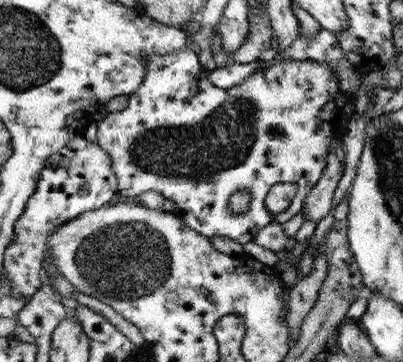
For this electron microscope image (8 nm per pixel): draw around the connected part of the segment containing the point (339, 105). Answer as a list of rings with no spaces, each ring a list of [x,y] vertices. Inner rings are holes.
[[[272,35],[271,46],[266,56],[261,59],[264,64],[258,68],[258,72],[254,72],[241,84],[227,90],[211,88],[209,77],[206,73],[202,73],[197,67],[197,57],[192,49],[186,47],[181,50],[176,50],[175,52],[168,52],[167,54],[147,56],[147,72],[142,86],[139,87],[133,95],[129,95],[128,104],[123,110],[109,113],[105,119],[97,123],[97,144],[107,150],[107,153],[111,154],[111,158],[113,158],[113,170],[115,177],[118,178],[118,192],[120,192],[122,198],[137,200],[141,195],[146,194],[146,192],[156,190],[166,198],[171,198],[171,200],[174,201],[175,212],[173,214],[183,221],[183,224],[187,224],[204,237],[226,236],[243,245],[253,241],[255,234],[257,234],[261,228],[265,229],[267,226],[271,226],[271,224],[274,223],[285,224],[291,220],[291,218],[295,217],[295,215],[301,213],[305,200],[308,198],[307,196],[309,196],[311,190],[314,189],[326,170],[326,166],[329,163],[328,157],[332,151],[330,149],[334,146],[335,140],[343,140],[345,132],[348,132],[349,125],[355,118],[357,97],[355,93],[345,92],[340,88],[338,76],[332,72],[330,66],[312,59],[292,60],[291,58],[282,60],[282,62],[272,62],[277,55],[281,54],[283,54],[281,44],[278,44],[278,40]],[[283,182],[294,183],[297,185],[298,190],[291,205],[289,205],[283,213],[271,215],[271,213],[265,209],[265,198],[271,187]],[[244,188],[250,192],[251,202],[249,202],[247,212],[239,216],[231,210],[230,199],[234,192],[244,190]]]

